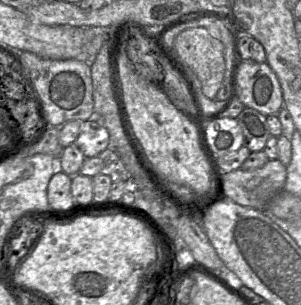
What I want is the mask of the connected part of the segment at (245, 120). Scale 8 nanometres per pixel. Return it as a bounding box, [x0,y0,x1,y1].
[237,107,271,152]

